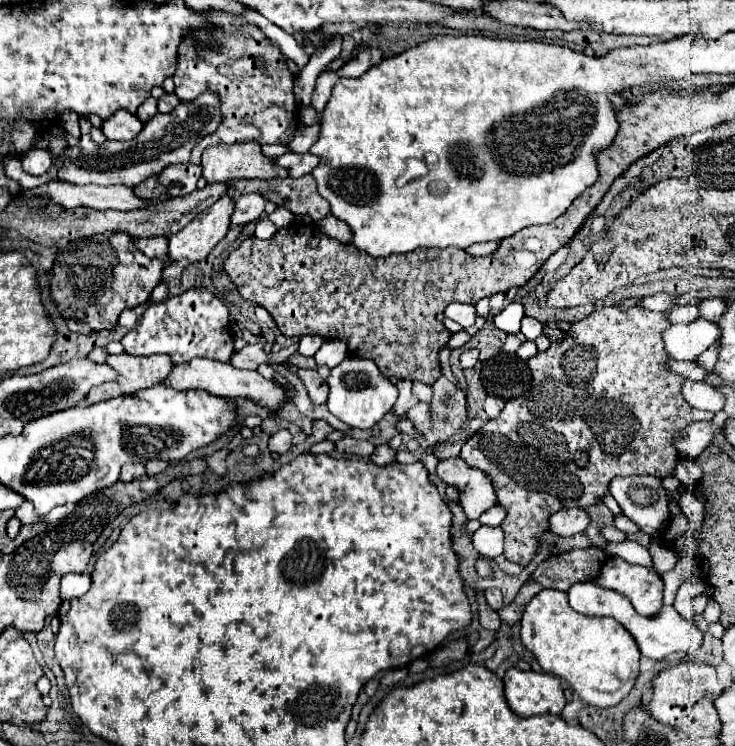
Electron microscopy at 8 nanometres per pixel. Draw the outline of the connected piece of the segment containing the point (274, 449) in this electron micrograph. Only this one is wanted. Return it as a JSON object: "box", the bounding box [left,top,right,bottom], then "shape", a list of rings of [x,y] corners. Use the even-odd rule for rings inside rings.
{"box":[269,429,291,455],"shape":[[[281,429],[275,435],[271,435],[271,439],[269,439],[269,451],[271,453],[283,455],[289,451],[289,447],[291,447],[291,433],[287,429]]]}

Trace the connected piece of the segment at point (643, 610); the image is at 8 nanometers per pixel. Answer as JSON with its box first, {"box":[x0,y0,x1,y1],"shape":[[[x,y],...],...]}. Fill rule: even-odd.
{"box":[595,557,663,615],"shape":[[[615,557],[615,559],[609,559],[601,567],[595,583],[599,587],[605,587],[605,589],[611,589],[611,591],[625,595],[639,615],[655,615],[663,607],[663,581],[653,569],[647,569],[641,565],[629,565],[623,559]]]}

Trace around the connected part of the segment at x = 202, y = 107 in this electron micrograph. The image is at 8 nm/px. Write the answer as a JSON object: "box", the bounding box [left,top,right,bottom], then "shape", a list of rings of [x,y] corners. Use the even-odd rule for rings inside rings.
{"box":[55,91,223,187],"shape":[[[205,91],[193,99],[193,103],[179,103],[171,113],[157,113],[143,131],[131,141],[105,141],[103,147],[91,141],[89,133],[81,135],[79,147],[67,147],[63,159],[55,167],[57,177],[75,185],[125,185],[135,187],[141,181],[161,173],[167,165],[187,163],[191,149],[197,145],[197,139],[213,135],[221,125],[223,115],[219,113],[221,95]]]}

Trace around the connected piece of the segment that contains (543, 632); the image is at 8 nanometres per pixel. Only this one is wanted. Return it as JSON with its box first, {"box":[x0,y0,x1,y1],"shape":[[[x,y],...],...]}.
{"box":[521,589,639,707],"shape":[[[545,589],[541,593],[537,593],[525,607],[523,617],[521,617],[521,645],[531,651],[537,659],[537,663],[541,665],[541,669],[545,673],[557,675],[561,679],[565,679],[571,689],[581,697],[583,703],[593,705],[593,707],[613,707],[617,705],[621,699],[625,699],[629,695],[629,691],[635,685],[635,679],[639,675],[639,651],[637,651],[637,643],[633,643],[633,637],[629,635],[629,631],[625,631],[625,627],[621,627],[621,623],[617,623],[611,617],[599,619],[599,617],[585,617],[575,613],[569,603],[567,603],[567,593],[557,591],[557,589]]]}

